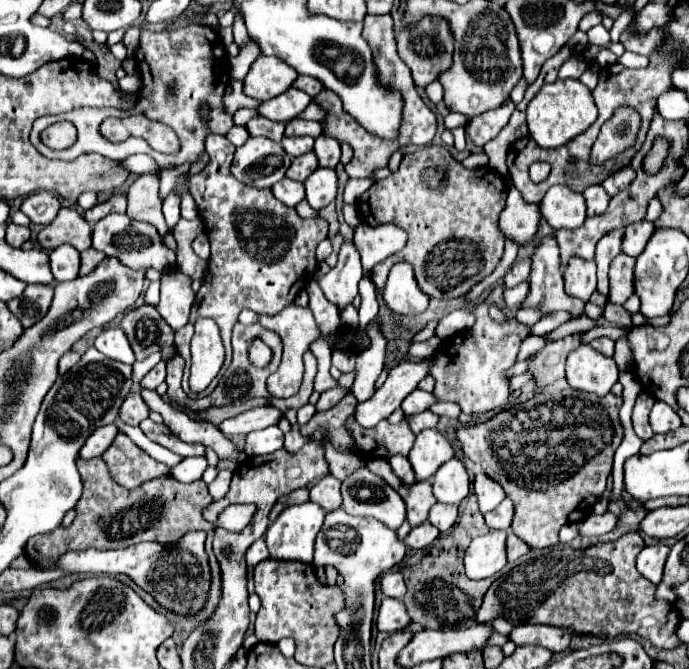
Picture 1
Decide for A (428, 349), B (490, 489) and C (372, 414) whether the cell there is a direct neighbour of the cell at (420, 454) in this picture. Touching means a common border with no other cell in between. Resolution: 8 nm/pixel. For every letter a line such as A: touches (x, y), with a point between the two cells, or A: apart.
A: apart
B: apart
C: apart

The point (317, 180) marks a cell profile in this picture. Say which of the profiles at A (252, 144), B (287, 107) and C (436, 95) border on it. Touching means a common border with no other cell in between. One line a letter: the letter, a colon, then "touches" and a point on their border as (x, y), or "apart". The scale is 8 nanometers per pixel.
A: apart
B: apart
C: apart

